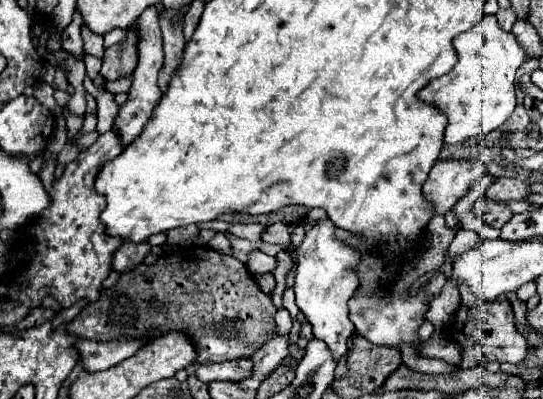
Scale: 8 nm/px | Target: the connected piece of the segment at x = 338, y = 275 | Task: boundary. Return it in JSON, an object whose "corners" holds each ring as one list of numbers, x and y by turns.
{"corners":[[330,218,318,220,306,230,302,244,296,248,298,270,296,270,296,304,312,324,316,338,324,340,334,358,342,358,346,352,346,340,354,332,354,324,348,318,348,300,358,288,358,264,362,260,356,246,348,246,336,238,336,226]]}

